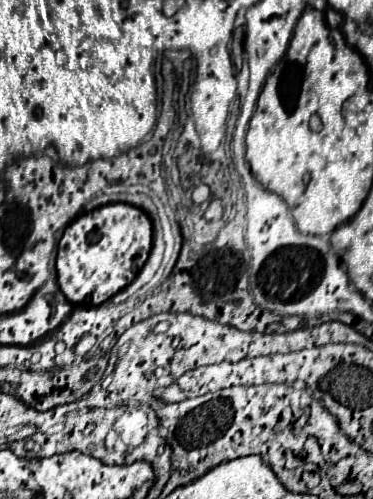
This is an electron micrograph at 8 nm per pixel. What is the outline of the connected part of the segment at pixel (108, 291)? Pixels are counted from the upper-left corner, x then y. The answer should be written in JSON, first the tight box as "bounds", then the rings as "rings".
{"bounds":[57,203,153,307],"rings":[[[109,203],[75,219],[57,249],[57,281],[65,297],[79,307],[99,307],[125,289],[145,265],[153,247],[153,225],[145,211],[127,203]]]}

